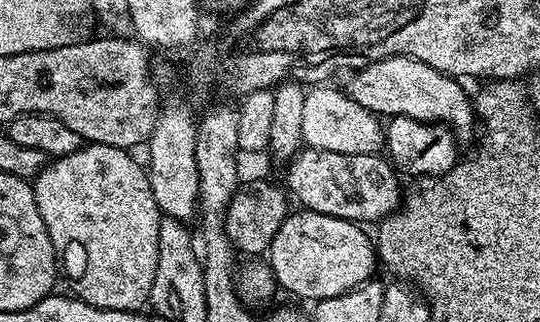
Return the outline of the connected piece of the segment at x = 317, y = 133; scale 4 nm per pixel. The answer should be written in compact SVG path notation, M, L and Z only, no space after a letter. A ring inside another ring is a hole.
M314 86L309 89L304 98L304 115L302 128L302 143L308 148L319 148L320 150L332 150L336 154L378 154L384 148L384 124L375 113L368 111L364 106L352 102L345 91L330 86Z

